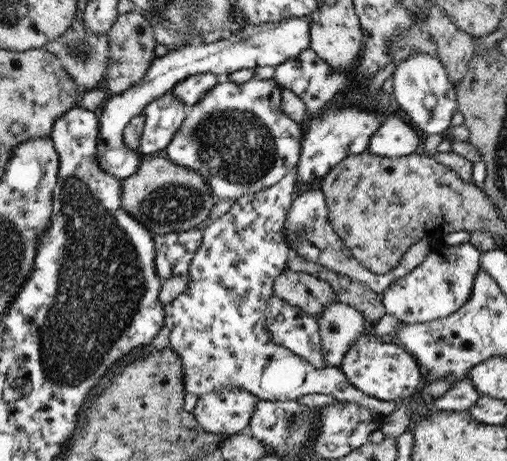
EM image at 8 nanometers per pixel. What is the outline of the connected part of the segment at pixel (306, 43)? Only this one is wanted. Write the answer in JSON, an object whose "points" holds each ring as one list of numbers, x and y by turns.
{"points":[[308,16,283,19,277,23,262,23,246,26,229,39,221,39,210,44,195,43,179,50,169,50,164,57,155,58,139,83,117,95,109,95,104,102,98,119,96,156,100,167,109,175,125,179,135,173,141,163,140,154,124,140,124,129,128,122,142,113,149,103,165,95,191,75,213,73,221,78,240,69,255,67,276,67,284,61,297,58,310,49,310,21]]}

